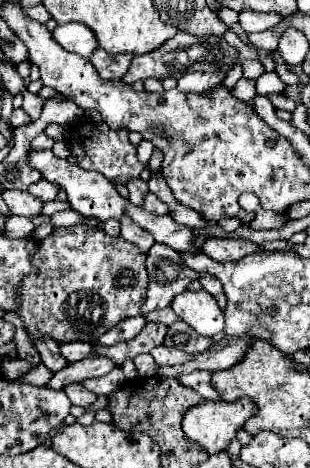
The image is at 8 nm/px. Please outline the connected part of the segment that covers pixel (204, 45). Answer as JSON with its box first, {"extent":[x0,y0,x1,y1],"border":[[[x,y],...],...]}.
{"extent":[124,31,238,85],"border":[[[178,31],[170,41],[166,41],[156,51],[150,51],[146,55],[138,55],[132,61],[132,67],[128,71],[128,77],[124,77],[124,81],[130,85],[136,79],[148,79],[148,77],[156,77],[156,79],[176,77],[176,79],[180,79],[182,75],[186,75],[190,71],[226,75],[234,67],[236,57],[238,57],[238,49],[228,45],[224,37],[216,37],[216,35],[212,35],[212,37],[192,37],[184,31]]]}

